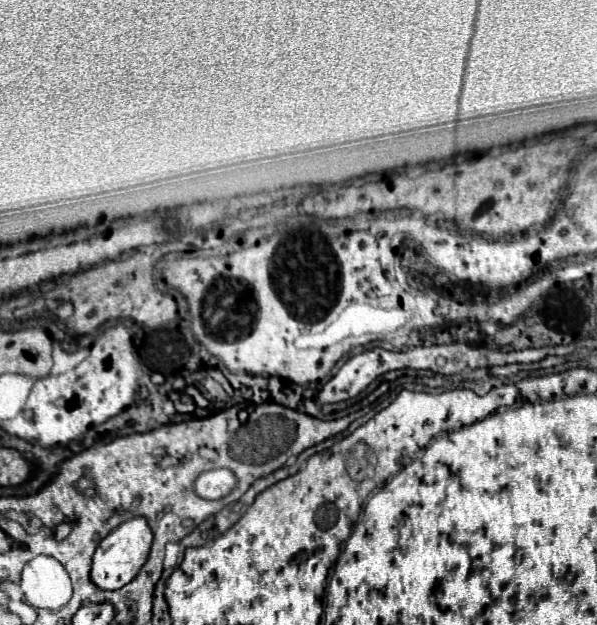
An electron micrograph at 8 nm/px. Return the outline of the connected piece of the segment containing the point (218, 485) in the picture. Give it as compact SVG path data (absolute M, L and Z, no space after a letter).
M217 468L217 470L209 470L209 472L203 472L197 476L195 492L197 492L197 496L201 496L205 500L219 500L235 488L235 482L237 480L235 480L233 472L229 472L225 468Z

